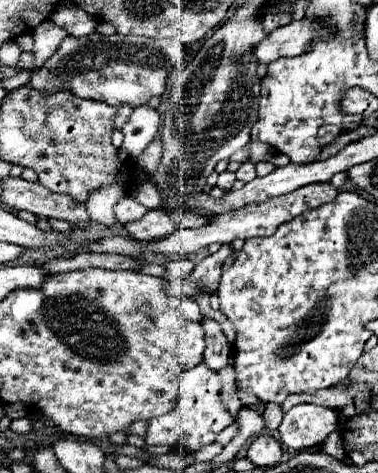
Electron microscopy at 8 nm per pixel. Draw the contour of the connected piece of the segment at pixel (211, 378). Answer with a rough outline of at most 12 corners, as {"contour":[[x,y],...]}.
{"contour":[[219,373],[181,375],[175,407],[149,421],[147,445],[193,453],[235,421]]}

